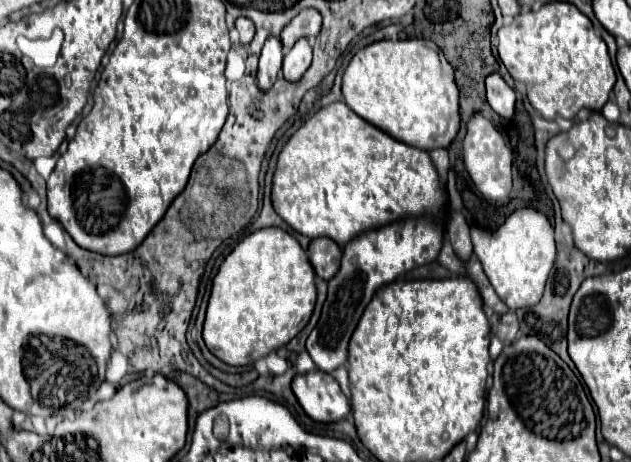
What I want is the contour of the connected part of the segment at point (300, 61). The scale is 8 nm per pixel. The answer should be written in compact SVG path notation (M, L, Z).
M299 40L291 50L283 56L283 78L287 82L301 80L303 72L311 66L311 46L307 40Z

